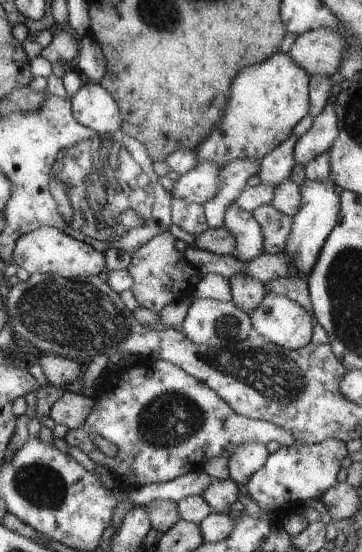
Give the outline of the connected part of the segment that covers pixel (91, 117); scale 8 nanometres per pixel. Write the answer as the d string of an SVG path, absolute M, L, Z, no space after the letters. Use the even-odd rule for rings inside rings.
M100 83L83 84L69 100L74 118L81 125L91 128L94 135L102 138L121 127L118 105Z

